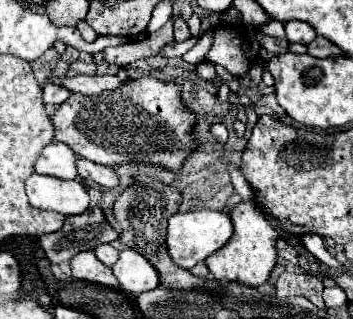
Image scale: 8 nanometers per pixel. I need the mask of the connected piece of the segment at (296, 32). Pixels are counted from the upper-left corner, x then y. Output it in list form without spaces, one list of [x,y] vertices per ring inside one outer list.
[[[288,21],[288,29],[286,31],[288,31],[288,41],[290,43],[304,43],[304,45],[308,45],[316,37],[314,27],[304,23],[304,21]]]

